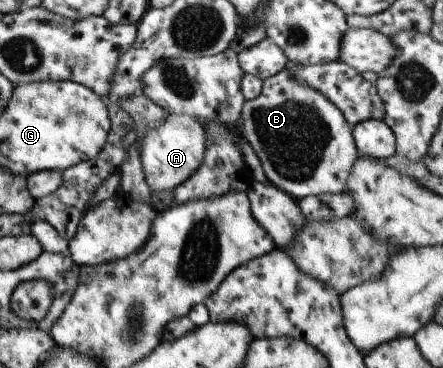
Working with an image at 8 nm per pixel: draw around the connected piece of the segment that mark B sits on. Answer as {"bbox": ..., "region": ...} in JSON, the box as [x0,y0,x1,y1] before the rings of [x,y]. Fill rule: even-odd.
{"bbox":[241,63,358,199],"region":[[[292,63],[286,65],[278,74],[263,80],[260,96],[245,101],[241,116],[245,128],[243,138],[250,142],[252,150],[258,155],[268,182],[288,193],[293,199],[324,193],[343,193],[358,158],[353,128],[344,118],[343,112],[322,92],[310,88],[308,84],[300,84],[300,80],[292,76],[290,66]]]}

